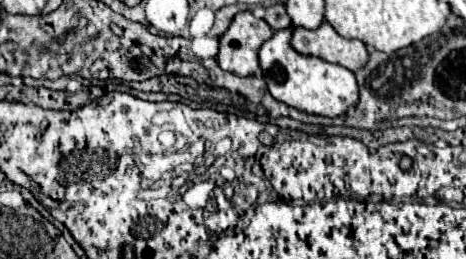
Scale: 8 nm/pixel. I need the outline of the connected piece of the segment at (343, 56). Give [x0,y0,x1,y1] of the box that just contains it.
[291,22,369,72]

